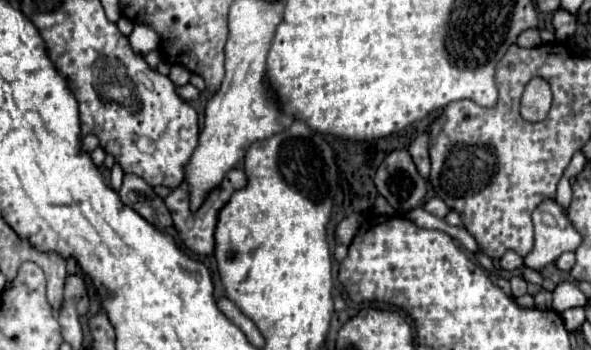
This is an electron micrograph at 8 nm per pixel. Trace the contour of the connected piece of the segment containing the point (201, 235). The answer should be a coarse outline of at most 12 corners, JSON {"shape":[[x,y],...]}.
{"shape":[[231,169],[195,213],[187,185],[165,197],[177,233],[193,253],[213,255],[221,207],[247,185]]}

